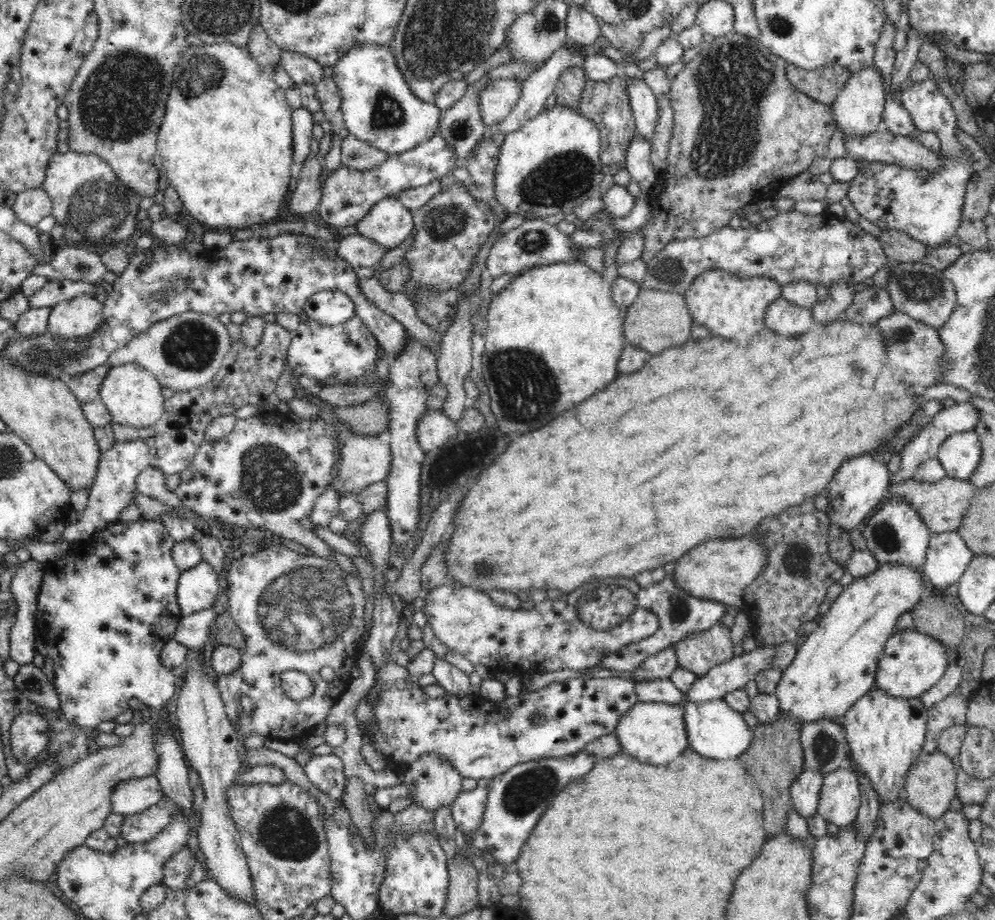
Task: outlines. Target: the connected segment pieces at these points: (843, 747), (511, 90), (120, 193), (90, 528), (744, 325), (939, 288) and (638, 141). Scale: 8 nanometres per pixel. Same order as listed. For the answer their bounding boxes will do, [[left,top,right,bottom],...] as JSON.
[[801,718,849,775],[480,78,522,127],[41,151,142,246],[60,438,150,544],[683,270,782,342],[885,263,957,330],[625,134,657,194]]

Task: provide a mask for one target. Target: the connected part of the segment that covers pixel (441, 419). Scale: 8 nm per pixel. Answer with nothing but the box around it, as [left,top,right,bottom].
[416,409,459,452]

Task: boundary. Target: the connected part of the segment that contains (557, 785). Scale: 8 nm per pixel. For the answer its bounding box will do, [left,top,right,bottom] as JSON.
[472,750,596,869]

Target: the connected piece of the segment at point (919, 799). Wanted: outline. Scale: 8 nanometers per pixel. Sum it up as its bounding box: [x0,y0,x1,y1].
[904,750,956,820]

